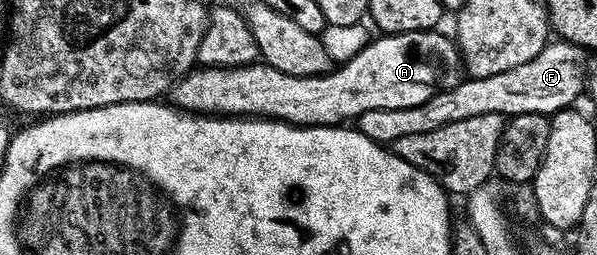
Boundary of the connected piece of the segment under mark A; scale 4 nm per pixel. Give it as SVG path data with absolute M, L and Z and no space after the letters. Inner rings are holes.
M434 28L431 30L416 30L415 32L397 33L380 35L378 39L372 39L364 46L357 55L351 57L349 61L342 63L339 67L330 69L323 74L317 74L315 77L295 77L287 76L287 72L279 72L279 68L271 68L264 64L250 64L247 66L206 66L204 68L194 69L192 72L185 75L171 91L171 102L174 107L180 108L186 112L196 112L198 114L208 114L210 116L260 116L262 118L272 118L278 122L291 122L294 126L334 126L340 125L342 122L347 122L347 119L355 120L358 115L367 111L375 110L402 110L407 107L417 107L427 100L431 100L431 96L435 96L438 90L450 90L454 84L462 81L463 67L461 65L461 55L457 49L457 43L452 37L449 38L445 34L440 34L440 29ZM298 86L305 86L301 90L303 97L309 101L309 115L306 114L306 104L293 94L293 90Z

